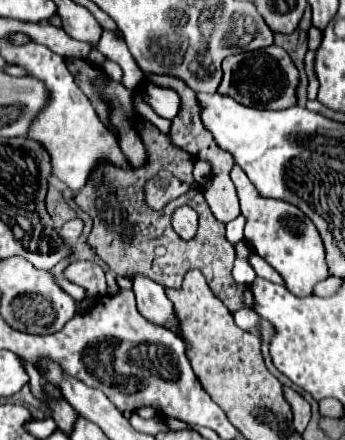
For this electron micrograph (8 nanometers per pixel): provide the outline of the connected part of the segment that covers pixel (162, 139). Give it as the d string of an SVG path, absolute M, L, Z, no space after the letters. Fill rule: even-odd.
M132 118L134 126L138 126L138 132L142 136L144 148L148 152L148 162L142 168L120 168L112 164L110 160L102 160L92 170L86 186L74 196L74 202L92 218L92 232L88 236L88 244L92 250L102 258L108 268L114 274L130 278L132 274L146 274L150 280L162 284L164 288L178 288L182 284L182 278L186 270L198 268L206 280L212 292L232 310L250 308L254 304L254 296L250 294L250 288L244 284L236 284L232 278L232 264L236 258L234 246L226 242L224 236L224 224L210 214L210 208L206 206L206 200L202 198L200 190L190 190L188 194L172 200L162 210L150 210L142 200L142 186L154 176L154 170L170 170L176 174L176 178L186 180L188 184L196 184L192 178L194 158L186 154L184 150L178 150L166 134L162 134L154 124L148 120L136 120ZM190 206L198 212L198 230L192 240L180 240L176 236L170 214L174 208Z

